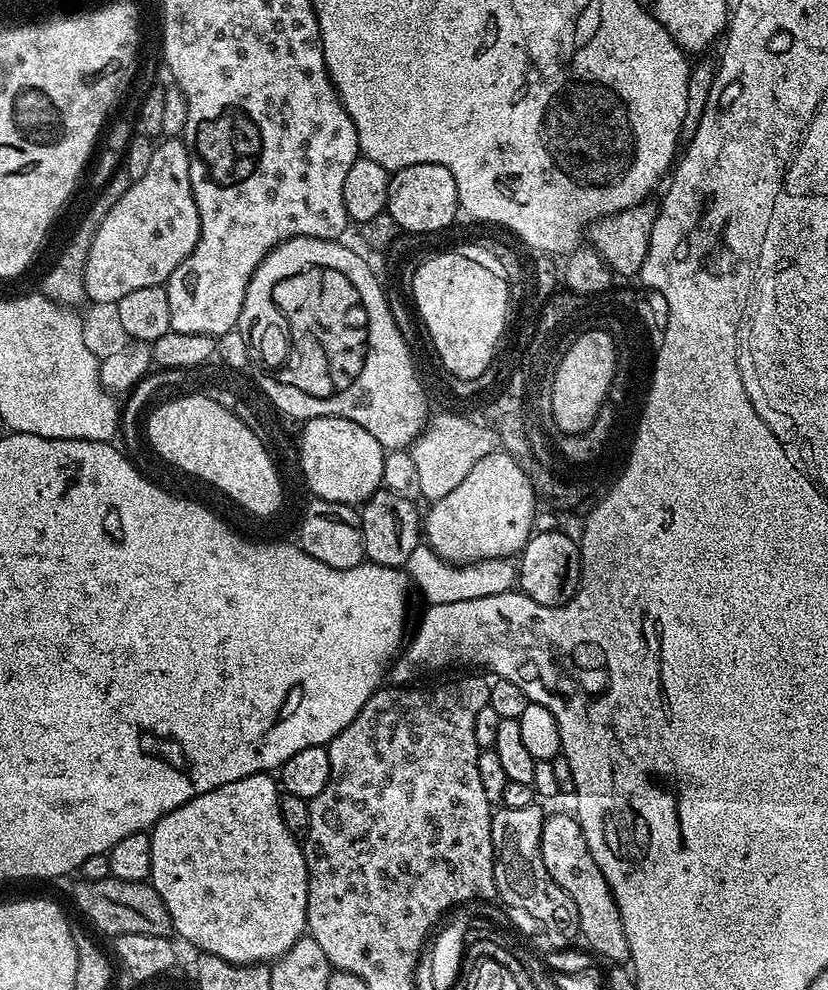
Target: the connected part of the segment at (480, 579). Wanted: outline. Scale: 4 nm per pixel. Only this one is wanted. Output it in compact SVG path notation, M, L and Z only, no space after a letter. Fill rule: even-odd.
M421 546L410 554L406 565L411 583L420 587L429 605L462 602L470 598L486 598L494 594L513 591L518 580L518 568L511 559L479 560L476 564L450 564L440 559L431 548Z

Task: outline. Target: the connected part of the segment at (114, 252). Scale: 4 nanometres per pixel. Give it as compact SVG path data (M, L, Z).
M180 138L163 142L153 147L146 174L131 181L129 189L102 219L90 242L84 295L91 303L117 304L126 294L142 286L164 284L198 242L200 219L190 186L188 147Z

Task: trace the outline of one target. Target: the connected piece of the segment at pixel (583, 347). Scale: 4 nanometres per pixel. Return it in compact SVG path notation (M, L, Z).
M609 331L606 334L590 333L588 336L584 336L584 339L577 337L574 347L571 350L566 350L560 365L557 366L557 372L554 374L553 380L553 416L554 422L558 422L558 426L570 428L574 432L586 432L590 426L592 412L596 412L596 404L600 404L600 396L604 396L604 388L608 388L608 376L612 376L611 336L612 332Z

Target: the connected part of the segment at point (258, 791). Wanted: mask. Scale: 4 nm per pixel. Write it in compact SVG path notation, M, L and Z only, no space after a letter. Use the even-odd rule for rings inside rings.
M259 772L250 774L246 778L238 778L238 782L226 782L226 786L218 786L166 814L152 829L152 875L150 883L154 890L166 902L166 910L170 910L170 918L175 935L181 936L188 944L200 948L201 953L209 956L217 956L231 964L262 964L277 960L299 936L305 935L308 922L308 867L304 857L304 849L301 841L286 830L286 822L282 822L282 810L280 809L281 789L277 781L269 773Z

